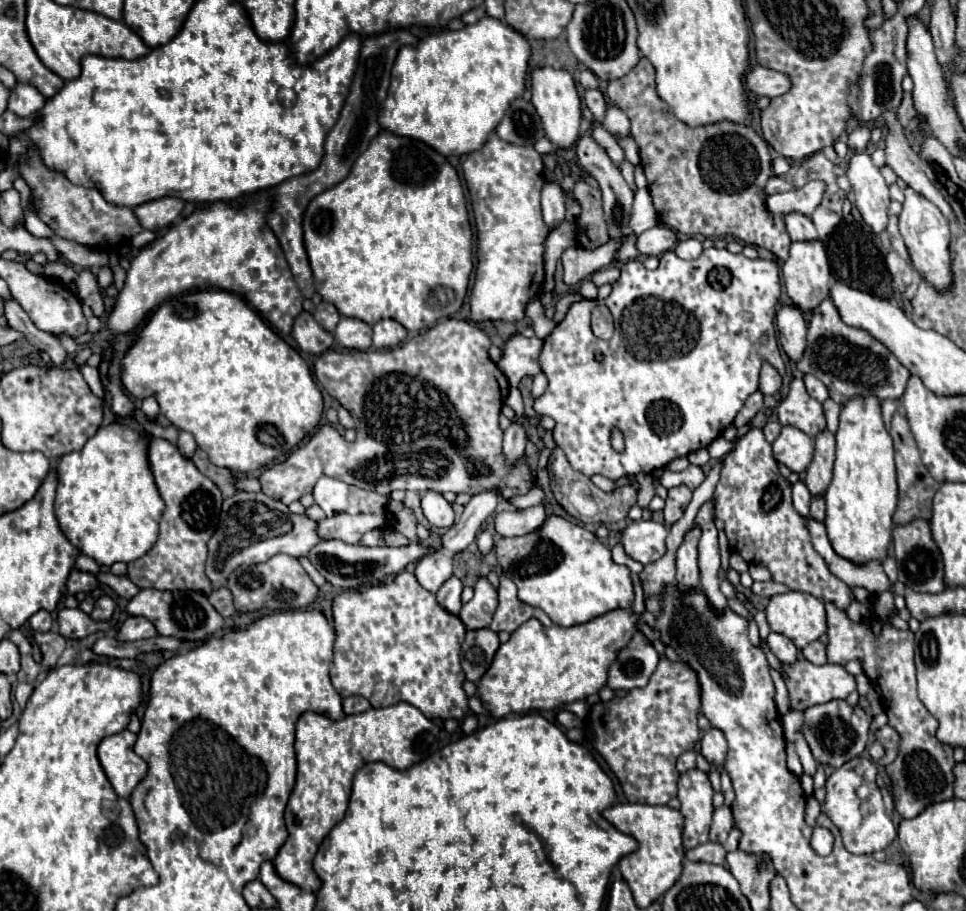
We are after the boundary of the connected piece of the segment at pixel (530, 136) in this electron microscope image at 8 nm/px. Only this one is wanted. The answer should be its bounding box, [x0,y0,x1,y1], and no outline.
[496,99,544,147]

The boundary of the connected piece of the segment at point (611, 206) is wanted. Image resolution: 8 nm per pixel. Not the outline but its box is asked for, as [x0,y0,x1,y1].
[576,137,634,239]

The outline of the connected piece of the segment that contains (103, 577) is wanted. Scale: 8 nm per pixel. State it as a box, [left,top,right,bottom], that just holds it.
[96,572,140,599]

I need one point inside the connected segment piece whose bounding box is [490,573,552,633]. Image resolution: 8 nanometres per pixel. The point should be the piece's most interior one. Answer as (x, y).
(511, 613)

